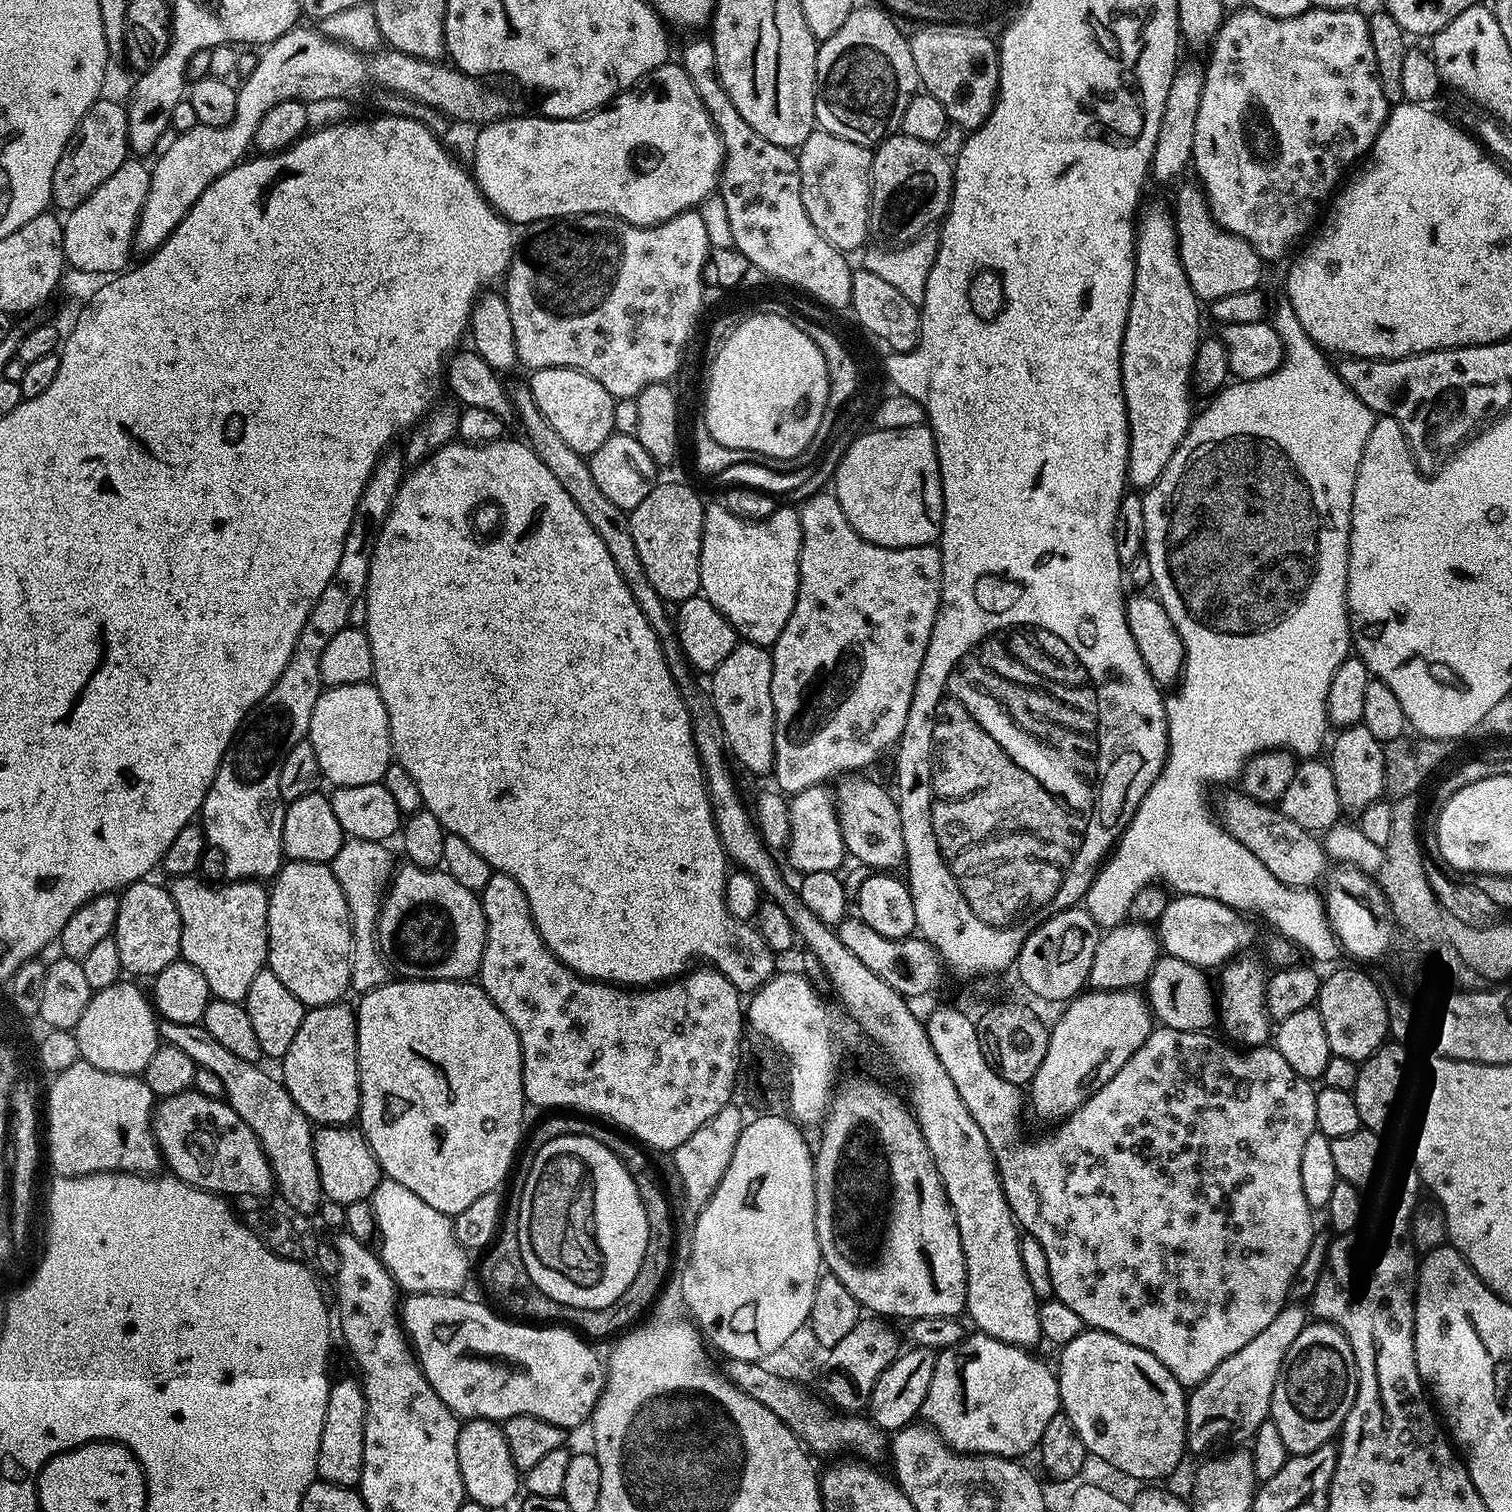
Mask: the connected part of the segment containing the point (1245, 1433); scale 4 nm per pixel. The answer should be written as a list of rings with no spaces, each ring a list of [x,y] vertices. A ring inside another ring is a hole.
[[[1296,1302],[1280,1309],[1280,1313],[1242,1350],[1230,1354],[1201,1384],[1195,1385],[1187,1393],[1188,1401],[1188,1442],[1187,1451],[1208,1452],[1215,1444],[1240,1446],[1251,1441],[1258,1426],[1269,1419],[1274,1394],[1274,1382],[1280,1373],[1286,1350],[1290,1350],[1294,1338],[1302,1334],[1305,1324],[1309,1323],[1307,1311],[1300,1309]]]

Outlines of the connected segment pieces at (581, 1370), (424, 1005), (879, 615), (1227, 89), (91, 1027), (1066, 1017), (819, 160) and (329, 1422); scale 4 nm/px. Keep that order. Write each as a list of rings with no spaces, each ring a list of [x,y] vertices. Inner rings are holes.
[[[437,1291],[411,1293],[407,1295],[400,1306],[401,1327],[409,1339],[409,1343],[416,1353],[420,1368],[426,1374],[427,1381],[434,1387],[435,1393],[442,1398],[442,1402],[453,1413],[464,1420],[483,1419],[503,1422],[514,1416],[534,1416],[540,1420],[548,1421],[552,1425],[565,1430],[571,1430],[583,1421],[584,1423],[591,1417],[593,1409],[596,1408],[597,1400],[601,1396],[601,1390],[604,1388],[605,1378],[607,1376],[606,1366],[598,1358],[597,1354],[586,1344],[583,1337],[580,1337],[573,1329],[566,1326],[537,1326],[524,1322],[500,1318],[489,1305],[484,1306],[480,1302],[468,1300],[465,1296],[455,1293],[439,1293]]]
[[[396,978],[374,988],[359,997],[360,1005],[355,1005],[356,1013],[356,1061],[360,1067],[360,1114],[359,1131],[368,1139],[370,1150],[380,1164],[380,1171],[385,1177],[400,1182],[418,1194],[419,1198],[430,1206],[442,1211],[449,1217],[464,1212],[470,1202],[482,1198],[482,1194],[495,1192],[500,1183],[508,1176],[508,1167],[516,1156],[516,1147],[522,1144],[520,1131],[524,1128],[524,1075],[522,1074],[522,1050],[520,1039],[510,1026],[510,1022],[494,1006],[492,999],[484,993],[479,983],[467,980],[414,980]]]
[[[831,491],[820,492],[817,496],[810,497],[804,505],[799,505],[798,511],[800,513],[800,587],[796,590],[794,610],[771,649],[772,697],[776,715],[774,777],[776,776],[775,787],[785,794],[795,794],[815,784],[824,784],[831,776],[859,773],[867,764],[874,763],[888,747],[891,749],[899,741],[906,726],[910,702],[916,689],[916,679],[932,637],[936,612],[940,608],[940,583],[944,581],[942,558],[936,544],[923,544],[913,548],[883,548],[871,544],[866,538],[858,535],[854,526],[850,526],[846,514],[842,514],[842,506]]]
[[[1245,6],[1225,19],[1220,25],[1216,39],[1210,45],[1212,57],[1204,68],[1202,102],[1198,106],[1198,122],[1194,126],[1192,164],[1194,172],[1196,168],[1197,174],[1200,175],[1198,183],[1204,189],[1204,197],[1208,199],[1208,208],[1216,224],[1230,234],[1250,242],[1252,249],[1260,255],[1261,261],[1280,260],[1300,239],[1301,241],[1305,239],[1304,231],[1312,223],[1313,225],[1317,223],[1322,209],[1329,203],[1330,197],[1337,191],[1341,181],[1345,179],[1344,171],[1355,160],[1363,161],[1371,153],[1382,126],[1388,120],[1390,105],[1388,99],[1382,94],[1382,82],[1378,78],[1374,46],[1370,42],[1368,16],[1362,13],[1363,11],[1360,10],[1351,12],[1310,7],[1294,18],[1274,18],[1257,12],[1251,6]]]
[[[127,982],[93,992],[74,1031],[83,1063],[98,1066],[98,1070],[127,1076],[140,1076],[146,1062],[154,1058],[162,1043],[153,1001],[146,995],[145,989],[143,992],[138,985]]]
[[[1085,991],[1067,1001],[1064,1013],[1051,1025],[1046,1058],[1030,1082],[1030,1108],[1040,1120],[1059,1122],[1077,1112],[1099,1088],[1106,1086],[1154,1030],[1152,1009],[1139,991]]]
[[[823,130],[812,132],[798,149],[802,206],[806,206],[806,214],[810,214],[810,222],[814,222],[814,226],[818,226],[818,230],[824,235],[826,242],[830,242],[845,254],[852,254],[855,248],[863,249],[865,247],[864,239],[869,239],[870,236],[868,203],[872,197],[872,154],[871,147],[855,144],[846,138],[838,138]]]
[[[355,1375],[344,1376],[328,1390],[326,1418],[318,1446],[316,1474],[323,1483],[355,1489],[362,1478],[364,1465],[364,1419],[366,1398],[363,1383]],[[353,1376],[353,1377],[352,1377]]]

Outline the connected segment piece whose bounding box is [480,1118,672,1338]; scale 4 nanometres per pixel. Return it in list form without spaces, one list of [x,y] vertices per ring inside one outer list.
[[[584,1118],[584,1136],[587,1132],[592,1132],[592,1138],[602,1146],[606,1146],[606,1150],[610,1150],[620,1159],[622,1166],[630,1174],[630,1178],[638,1190],[638,1198],[642,1198],[642,1210],[646,1210],[646,1226],[648,1227],[646,1254],[642,1254],[642,1266],[638,1266],[638,1274],[634,1278],[634,1282],[630,1282],[630,1286],[626,1286],[624,1293],[610,1306],[593,1310],[571,1308],[569,1304],[558,1302],[554,1298],[542,1294],[542,1290],[538,1290],[538,1286],[534,1286],[534,1278],[530,1278],[530,1274],[522,1262],[520,1243],[518,1242],[518,1210],[520,1206],[519,1203],[512,1202],[509,1208],[507,1205],[503,1209],[502,1223],[496,1238],[483,1253],[483,1256],[485,1255],[484,1261],[480,1264],[480,1280],[484,1283],[484,1288],[493,1301],[488,1300],[497,1309],[503,1310],[502,1308],[505,1308],[509,1313],[504,1312],[509,1317],[523,1318],[528,1322],[563,1322],[588,1338],[591,1338],[590,1336],[612,1335],[615,1337],[621,1330],[632,1326],[627,1326],[627,1324],[634,1323],[655,1302],[656,1295],[659,1294],[660,1287],[663,1286],[664,1279],[667,1278],[668,1271],[672,1268],[672,1208],[668,1205],[668,1196],[664,1193],[664,1188],[660,1185],[660,1180],[656,1177],[651,1162],[644,1157],[645,1149],[639,1143],[629,1139],[627,1135],[621,1134],[611,1127],[608,1129],[603,1126],[608,1127],[595,1119]]]

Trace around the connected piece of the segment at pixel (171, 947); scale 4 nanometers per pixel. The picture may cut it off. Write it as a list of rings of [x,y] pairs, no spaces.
[[[151,879],[137,880],[119,893],[118,922],[116,923],[115,938],[118,946],[120,967],[125,973],[133,972],[136,976],[155,978],[162,969],[170,966],[180,956],[180,915],[176,903],[172,901],[172,893],[160,884],[151,884]]]

